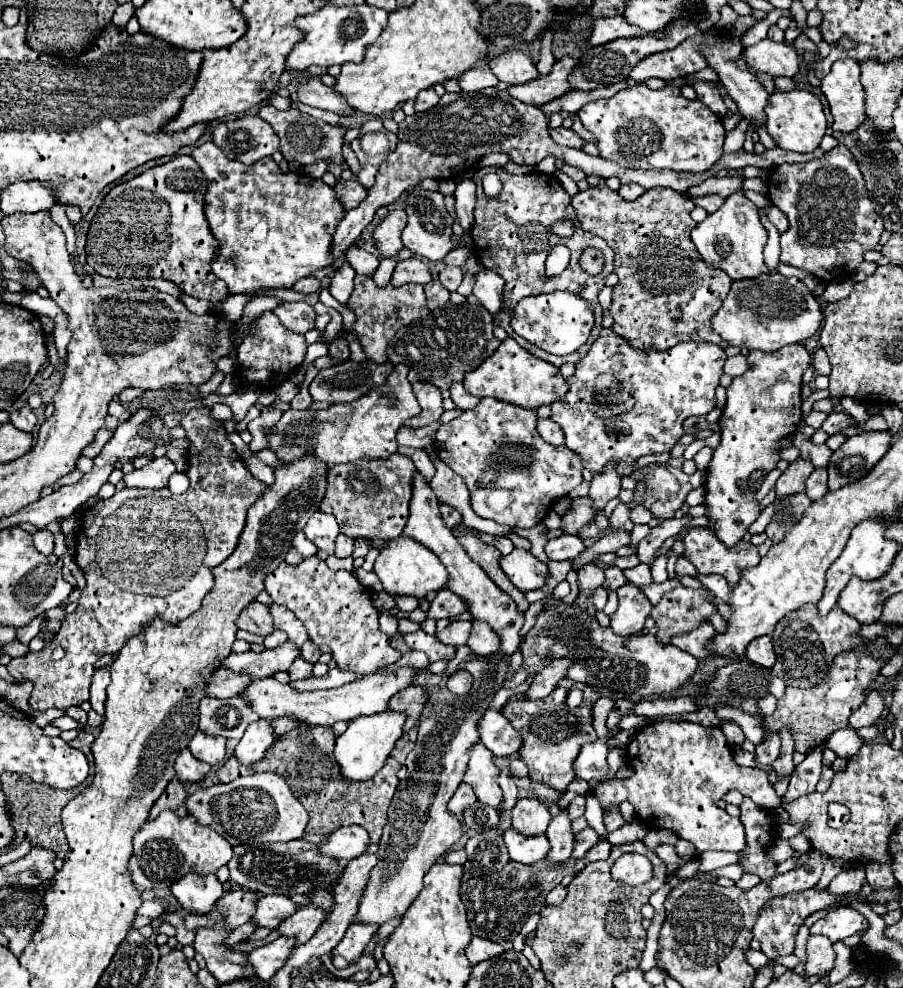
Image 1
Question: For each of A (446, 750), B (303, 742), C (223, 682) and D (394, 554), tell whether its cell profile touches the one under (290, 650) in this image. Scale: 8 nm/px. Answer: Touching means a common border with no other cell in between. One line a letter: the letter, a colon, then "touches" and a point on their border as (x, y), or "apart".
A: apart
B: apart
C: touches (238, 672)
D: apart

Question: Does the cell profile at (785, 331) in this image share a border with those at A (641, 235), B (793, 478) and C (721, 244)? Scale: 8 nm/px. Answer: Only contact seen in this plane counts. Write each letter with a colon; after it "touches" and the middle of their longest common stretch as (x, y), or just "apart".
A: touches (716, 313)
B: apart
C: touches (751, 278)

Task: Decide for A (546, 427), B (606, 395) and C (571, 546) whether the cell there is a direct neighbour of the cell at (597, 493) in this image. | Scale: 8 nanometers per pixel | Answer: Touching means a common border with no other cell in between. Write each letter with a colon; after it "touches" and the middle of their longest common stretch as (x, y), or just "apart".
A: apart
B: touches (606, 467)
C: apart

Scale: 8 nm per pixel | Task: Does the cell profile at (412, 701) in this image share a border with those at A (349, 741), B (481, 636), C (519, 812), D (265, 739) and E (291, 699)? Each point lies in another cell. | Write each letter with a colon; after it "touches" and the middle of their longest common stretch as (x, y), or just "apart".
A: touches (404, 714)
B: apart
C: apart
D: apart
E: touches (396, 693)

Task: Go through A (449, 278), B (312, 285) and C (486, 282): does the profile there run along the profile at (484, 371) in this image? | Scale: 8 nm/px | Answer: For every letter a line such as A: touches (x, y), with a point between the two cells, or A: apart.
A: apart
B: apart
C: apart

